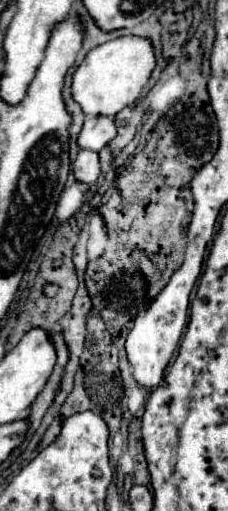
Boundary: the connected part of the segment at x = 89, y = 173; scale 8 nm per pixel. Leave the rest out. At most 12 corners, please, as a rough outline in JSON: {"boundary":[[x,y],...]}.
{"boundary":[[81,150],[73,162],[79,182],[93,184],[101,174],[99,154]]}

